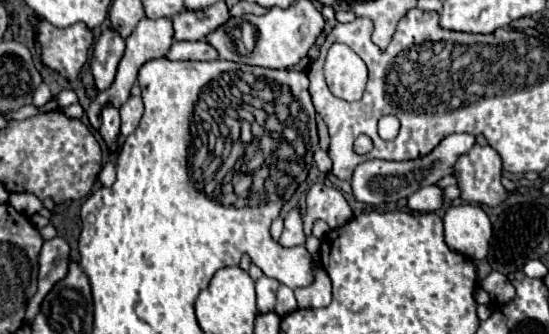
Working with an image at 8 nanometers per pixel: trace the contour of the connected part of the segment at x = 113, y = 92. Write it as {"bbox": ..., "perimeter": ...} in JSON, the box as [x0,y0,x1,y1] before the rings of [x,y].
{"bbox":[86,17,172,129],"perimeter":[[[144,17],[144,19],[136,25],[136,29],[132,31],[132,35],[126,39],[126,51],[124,51],[124,57],[122,57],[122,61],[120,61],[120,65],[118,65],[118,73],[116,73],[114,83],[112,83],[106,91],[100,91],[100,93],[90,101],[90,105],[88,105],[86,115],[88,115],[91,127],[100,129],[102,123],[100,113],[106,105],[112,105],[112,107],[120,109],[120,107],[128,101],[130,89],[132,89],[132,85],[134,85],[136,79],[138,79],[140,67],[142,67],[146,61],[150,61],[150,59],[164,57],[166,51],[170,49],[170,45],[172,45],[172,21],[170,21],[170,19],[164,19],[164,17],[162,17],[162,19],[146,19],[146,17]]]}

